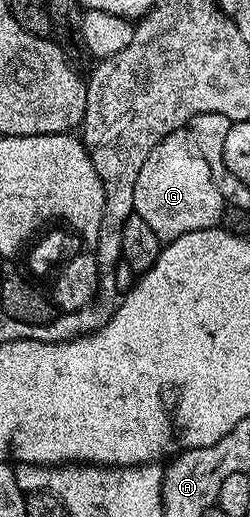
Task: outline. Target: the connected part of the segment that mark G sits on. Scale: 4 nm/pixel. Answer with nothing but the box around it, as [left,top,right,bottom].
[133,130,225,242]

